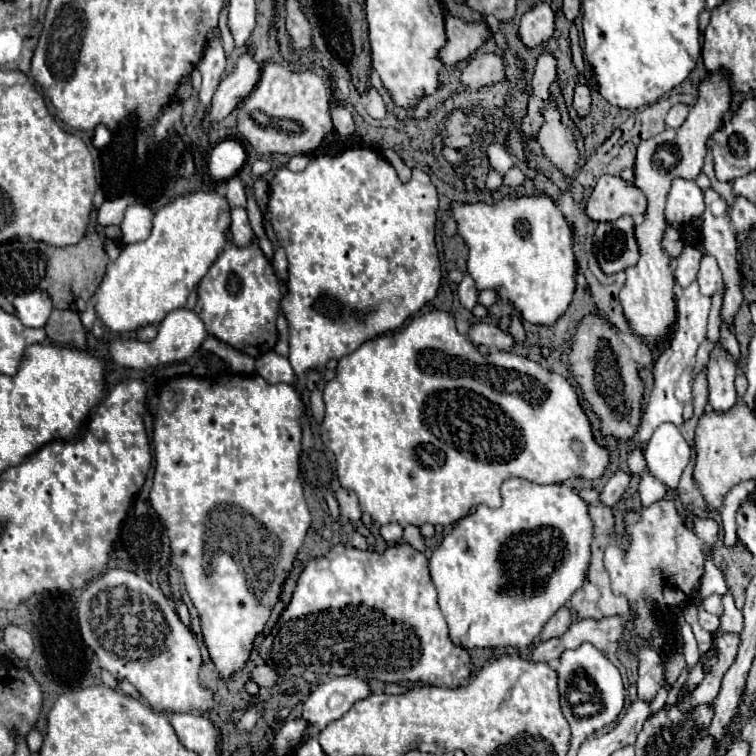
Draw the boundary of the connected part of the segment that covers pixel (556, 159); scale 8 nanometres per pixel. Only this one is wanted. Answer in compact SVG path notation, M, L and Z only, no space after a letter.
M548 100L548 108L546 108L546 124L542 126L542 130L538 132L536 142L542 146L544 154L554 162L554 166L568 176L570 184L572 182L572 172L574 172L574 164L578 158L578 150L574 146L572 134L566 130L566 126L562 124L562 116L556 110L554 100Z

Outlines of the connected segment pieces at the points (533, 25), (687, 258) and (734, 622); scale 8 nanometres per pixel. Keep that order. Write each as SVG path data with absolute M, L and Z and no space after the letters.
M542 2L528 10L518 26L518 38L526 48L536 48L548 42L554 34L554 12L552 8Z
M686 246L684 252L680 254L680 258L676 258L676 260L672 262L672 266L674 266L674 276L676 276L676 282L678 282L680 286L688 286L690 282L696 280L700 260L702 260L702 252L700 252L698 248Z
M730 590L722 596L722 602L724 602L724 614L720 616L720 626L714 632L714 638L722 638L724 634L740 634L742 626L744 626L742 612L734 606L734 598L732 598Z

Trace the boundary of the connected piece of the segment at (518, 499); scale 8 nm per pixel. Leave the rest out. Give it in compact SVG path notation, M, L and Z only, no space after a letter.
M510 478L502 484L502 506L500 508L488 508L488 506L478 506L474 514L468 514L466 518L462 518L460 522L456 522L456 526L444 536L442 544L434 550L432 558L430 558L430 576L432 582L436 584L438 590L438 604L442 608L442 614L448 622L450 628L450 638L452 642L464 646L464 648L500 648L500 646L512 646L512 648L528 648L534 638L540 634L542 626L546 624L546 620L560 610L570 596L582 588L582 582L586 580L586 570L590 568L590 542L592 542L592 518L588 514L588 504L582 500L582 496L578 494L578 490L566 486L566 484L550 484L550 486L540 486L534 484L530 480L524 478Z

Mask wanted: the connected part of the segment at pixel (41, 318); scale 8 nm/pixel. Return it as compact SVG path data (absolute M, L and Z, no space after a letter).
M32 290L32 292L16 296L14 306L16 306L16 316L20 318L20 322L30 328L44 326L54 308L50 294L44 290Z

